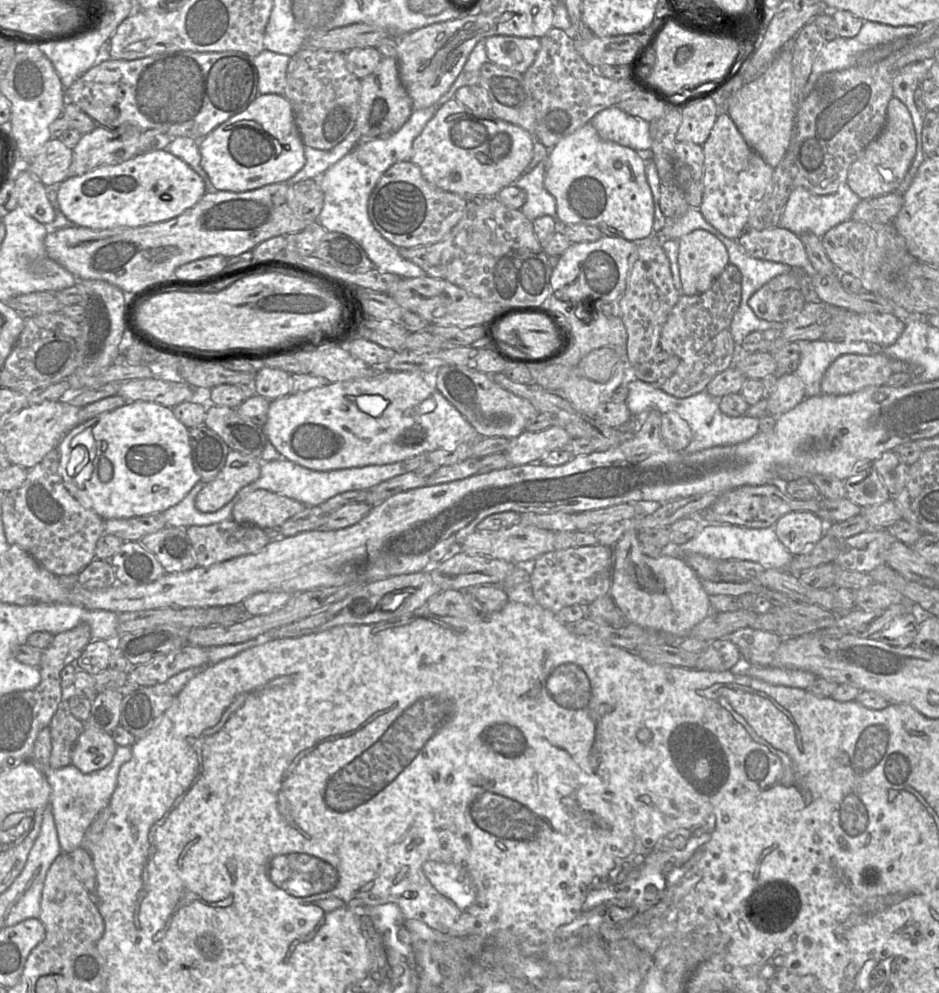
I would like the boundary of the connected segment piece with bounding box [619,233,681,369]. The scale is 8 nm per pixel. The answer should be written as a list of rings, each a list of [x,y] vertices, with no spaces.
[[[652,233],[647,238],[644,238],[639,241],[631,241],[631,242],[636,242],[636,249],[633,251],[633,253],[629,257],[629,275],[628,275],[628,279],[627,279],[627,285],[626,285],[625,292],[619,302],[619,306],[620,306],[621,318],[622,318],[623,324],[627,331],[627,356],[628,356],[628,361],[629,361],[629,368],[632,369],[632,368],[642,364],[643,362],[647,361],[649,358],[651,358],[652,355],[659,348],[660,336],[661,336],[661,331],[662,331],[663,325],[665,324],[672,308],[678,302],[681,293],[675,288],[675,286],[673,284],[670,262],[669,262],[669,259],[668,259],[666,253],[663,250],[662,239],[660,239],[657,234]]]

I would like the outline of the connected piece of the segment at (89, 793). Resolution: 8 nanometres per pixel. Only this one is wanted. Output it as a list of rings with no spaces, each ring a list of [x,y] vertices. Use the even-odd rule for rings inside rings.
[[[117,746],[112,761],[105,768],[89,774],[83,774],[72,764],[60,769],[53,769],[49,765],[40,767],[51,787],[50,809],[62,853],[69,854],[81,847],[88,827],[99,812],[108,805],[115,791],[121,766],[129,761],[131,756],[130,746]]]

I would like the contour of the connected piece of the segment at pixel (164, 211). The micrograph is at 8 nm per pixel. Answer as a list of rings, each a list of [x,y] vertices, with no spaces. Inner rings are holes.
[[[166,149],[139,153],[117,165],[104,165],[59,185],[57,201],[65,217],[90,229],[139,227],[170,220],[195,206],[206,193],[204,180]]]

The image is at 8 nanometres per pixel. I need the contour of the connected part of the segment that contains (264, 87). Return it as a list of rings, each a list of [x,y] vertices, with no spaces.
[[[267,49],[253,58],[258,72],[258,94],[284,95],[290,58]]]

